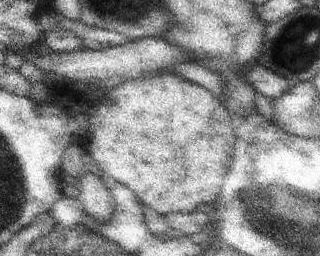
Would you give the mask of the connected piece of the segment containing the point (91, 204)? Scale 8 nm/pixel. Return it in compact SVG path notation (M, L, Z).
M83 173L79 192L71 193L81 199L88 214L100 223L110 221L116 209L112 192L101 177L93 173Z

